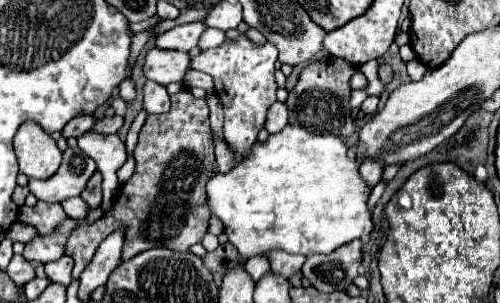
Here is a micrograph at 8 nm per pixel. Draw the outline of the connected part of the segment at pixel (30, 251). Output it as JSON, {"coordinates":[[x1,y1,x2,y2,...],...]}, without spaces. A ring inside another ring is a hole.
{"coordinates":[[68,217,52,234,34,236,30,242,26,242,23,256,30,262,42,264,58,260,64,255,66,240,78,222,80,220]]}

